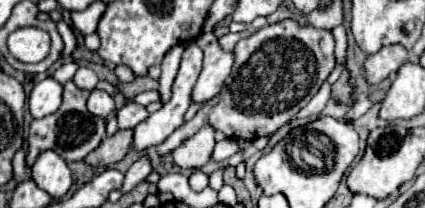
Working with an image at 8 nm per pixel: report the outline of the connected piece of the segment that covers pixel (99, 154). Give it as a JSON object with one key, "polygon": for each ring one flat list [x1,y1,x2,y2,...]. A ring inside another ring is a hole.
{"polygon":[[118,130,114,136,108,136,102,140,102,144,92,150,84,162,90,166,108,166,126,156,126,152,132,146,132,130]]}

